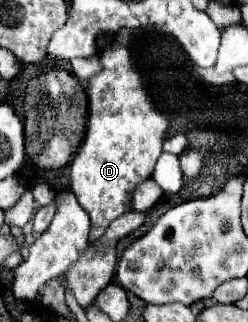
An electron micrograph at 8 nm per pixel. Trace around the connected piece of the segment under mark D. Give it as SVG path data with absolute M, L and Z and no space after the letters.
M122 29L118 41L100 55L104 69L88 81L86 139L70 163L70 189L92 223L90 243L96 243L114 219L132 211L132 193L138 183L152 177L168 129L168 119L152 103L144 79L134 67L128 47L132 33L136 31Z

